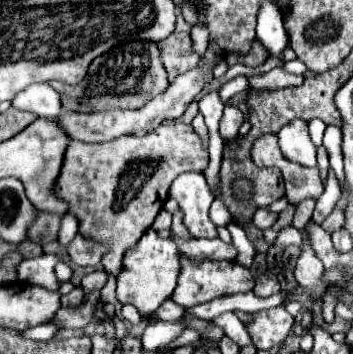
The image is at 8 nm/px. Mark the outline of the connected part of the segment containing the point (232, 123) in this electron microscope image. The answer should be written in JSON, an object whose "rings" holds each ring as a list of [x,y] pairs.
{"rings":[[[226,104],[224,116],[222,116],[222,120],[220,120],[220,136],[222,136],[224,140],[234,138],[234,136],[238,134],[238,130],[240,130],[242,122],[244,122],[244,114],[242,114],[236,106]]]}

